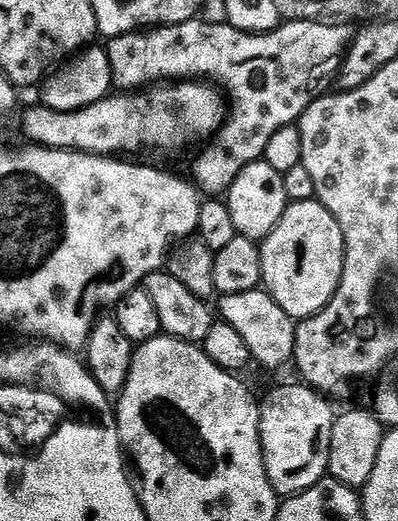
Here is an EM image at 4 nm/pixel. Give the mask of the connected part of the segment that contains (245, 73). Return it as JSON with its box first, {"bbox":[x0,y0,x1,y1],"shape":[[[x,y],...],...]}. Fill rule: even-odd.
{"bbox":[106,17,357,197],"shape":[[[197,17],[184,23],[169,23],[167,27],[141,29],[131,35],[113,35],[107,40],[106,50],[112,82],[120,89],[142,89],[157,81],[211,81],[223,88],[230,110],[215,139],[195,156],[194,176],[197,188],[205,196],[220,197],[227,192],[238,173],[246,169],[246,165],[263,160],[266,144],[270,137],[274,137],[274,133],[278,133],[278,129],[293,126],[313,99],[329,90],[328,82],[331,84],[337,78],[357,28],[336,21],[284,21],[272,31],[251,35],[248,31],[231,27],[226,21],[203,23],[202,20]]]}

